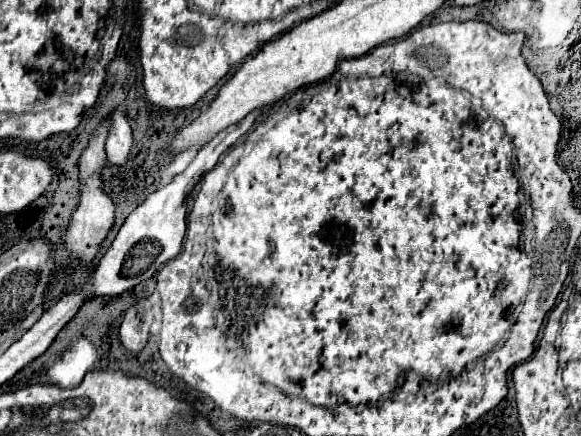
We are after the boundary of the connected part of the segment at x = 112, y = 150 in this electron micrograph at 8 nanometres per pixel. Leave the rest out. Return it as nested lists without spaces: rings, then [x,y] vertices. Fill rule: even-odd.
[[[114,109],[110,115],[110,133],[106,137],[106,157],[110,165],[122,165],[132,147],[132,131],[120,109]]]

